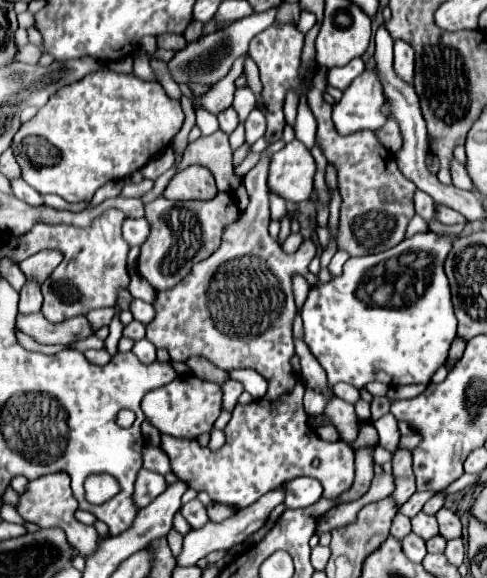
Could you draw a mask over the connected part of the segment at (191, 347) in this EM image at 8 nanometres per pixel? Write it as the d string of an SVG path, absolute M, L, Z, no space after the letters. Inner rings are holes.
M262 151L262 157L250 173L244 177L244 187L250 195L250 203L244 211L244 215L230 223L222 233L222 243L206 261L192 267L192 271L174 287L168 291L158 291L154 299L156 315L146 325L146 339L156 345L156 349L166 349L170 353L172 361L184 363L190 355L202 355L208 357L212 363L216 363L220 369L238 369L248 367L258 371L268 381L268 391L262 399L256 399L248 405L236 405L232 411L232 417L224 429L226 443L216 453L200 447L196 439L182 439L182 437L166 437L160 435L160 447L168 453L172 471L182 481L188 481L190 487L196 491L206 491L212 501L226 503L236 509L248 507L258 497L268 493L270 489L276 489L284 481L292 477L314 477L324 487L324 497L338 497L342 491L350 489L354 481L354 451L348 443L336 441L336 443L322 443L322 439L310 429L310 419L304 413L302 397L304 397L304 383L298 379L296 371L292 369L292 357L294 351L294 339L292 339L292 323L298 313L294 293L292 293L292 277L302 275L308 285L318 283L318 275L310 273L308 265L316 255L316 245L306 239L302 243L302 251L296 251L292 255L284 253L280 245L268 235L268 223L270 223L270 207L268 207L268 165L270 155L268 151ZM320 459L320 467L314 467L312 461Z

